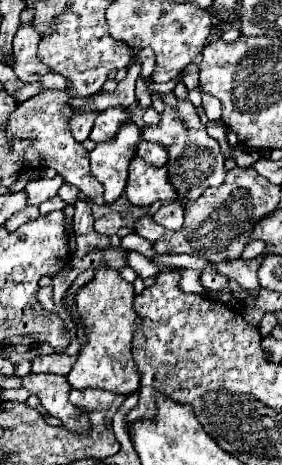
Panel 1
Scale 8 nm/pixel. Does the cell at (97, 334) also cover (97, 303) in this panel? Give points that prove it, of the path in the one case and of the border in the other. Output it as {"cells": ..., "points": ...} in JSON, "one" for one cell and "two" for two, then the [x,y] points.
{"cells":"one","points":[[102,318]]}

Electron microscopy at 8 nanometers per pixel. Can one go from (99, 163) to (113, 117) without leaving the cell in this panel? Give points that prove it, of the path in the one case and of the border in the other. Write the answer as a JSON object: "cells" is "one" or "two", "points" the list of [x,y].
{"cells":"two","points":[[97,143],[102,143],[114,139],[114,136],[116,135],[118,128],[123,123],[126,123],[129,119],[131,119]]}

